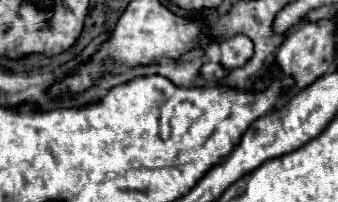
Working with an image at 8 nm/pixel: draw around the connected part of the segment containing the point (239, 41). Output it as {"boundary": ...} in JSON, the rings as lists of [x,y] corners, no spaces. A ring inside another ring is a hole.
{"boundary":[[[236,35],[236,37],[224,39],[220,43],[220,51],[222,51],[220,63],[226,69],[236,69],[236,67],[244,67],[244,63],[248,63],[248,59],[252,59],[254,47],[246,35]]]}

